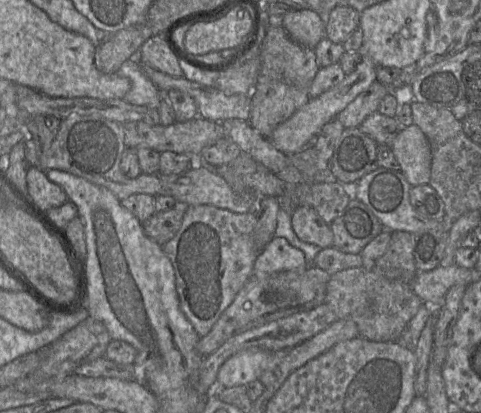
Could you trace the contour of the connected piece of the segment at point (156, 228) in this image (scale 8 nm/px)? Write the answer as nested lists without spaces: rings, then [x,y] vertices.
[[[176,202],[171,210],[155,212],[141,223],[146,236],[160,246],[171,240],[181,227],[185,207],[189,206]]]

